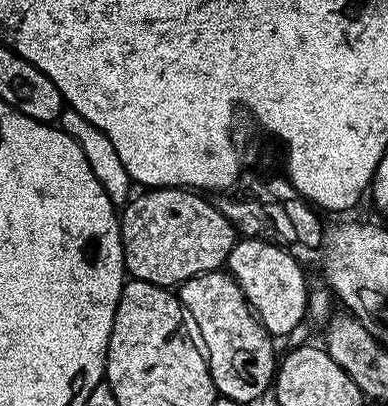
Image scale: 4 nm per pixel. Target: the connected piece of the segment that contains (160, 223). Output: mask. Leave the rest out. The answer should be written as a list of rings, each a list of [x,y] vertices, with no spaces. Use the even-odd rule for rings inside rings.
[[[158,187],[145,190],[140,194],[144,195],[138,196],[139,194],[137,194],[135,197],[129,198],[128,202],[123,204],[122,210],[118,215],[120,221],[120,240],[122,241],[122,249],[124,250],[124,269],[131,278],[141,279],[142,281],[153,283],[159,287],[176,289],[179,288],[181,283],[186,282],[188,279],[193,279],[196,275],[201,275],[207,271],[219,271],[227,264],[228,258],[230,257],[230,249],[234,249],[238,232],[236,226],[220,212],[219,206],[217,206],[215,202],[212,204],[211,201],[208,200],[211,198],[205,197],[195,190],[185,189],[183,187]]]

